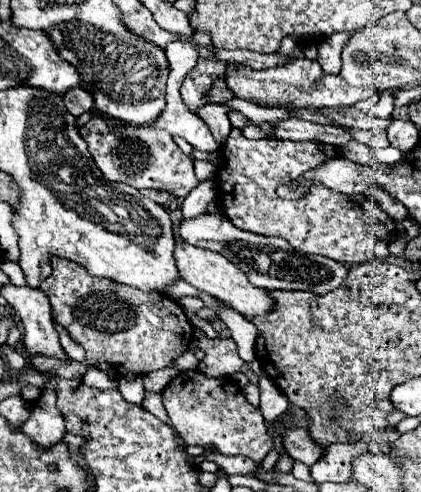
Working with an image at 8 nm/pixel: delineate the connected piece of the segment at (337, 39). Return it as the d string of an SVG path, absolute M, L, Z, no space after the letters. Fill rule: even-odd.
M340 31L340 33L332 33L328 39L320 39L318 41L318 63L326 73L338 75L341 71L340 53L342 47L348 43L350 33L348 31Z

